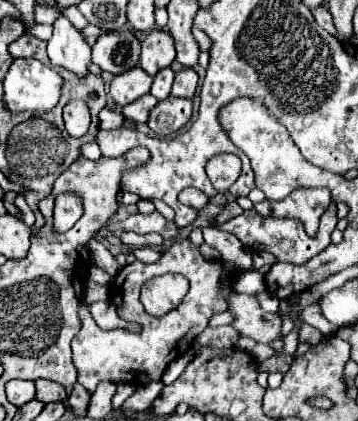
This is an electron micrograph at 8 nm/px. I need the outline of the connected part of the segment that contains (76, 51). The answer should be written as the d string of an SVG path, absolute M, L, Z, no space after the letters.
M61 17L55 21L53 37L47 41L47 53L51 65L63 67L75 73L79 79L87 77L91 65L91 45L69 23L69 19Z

